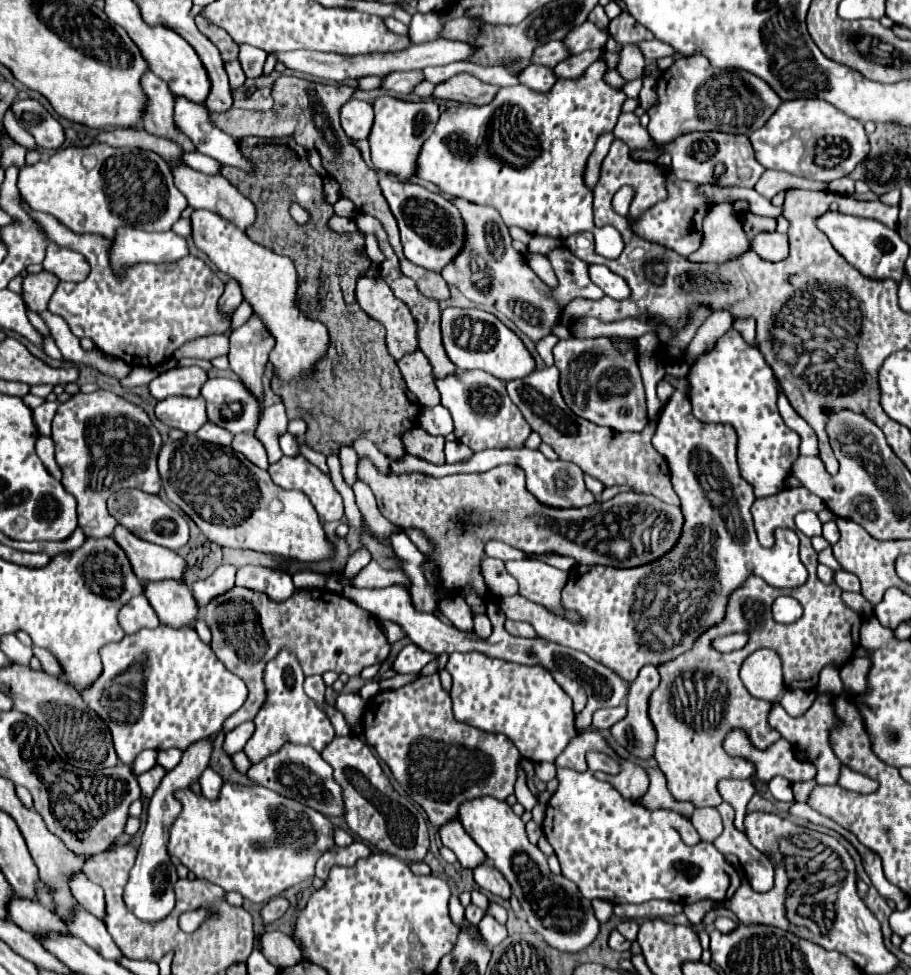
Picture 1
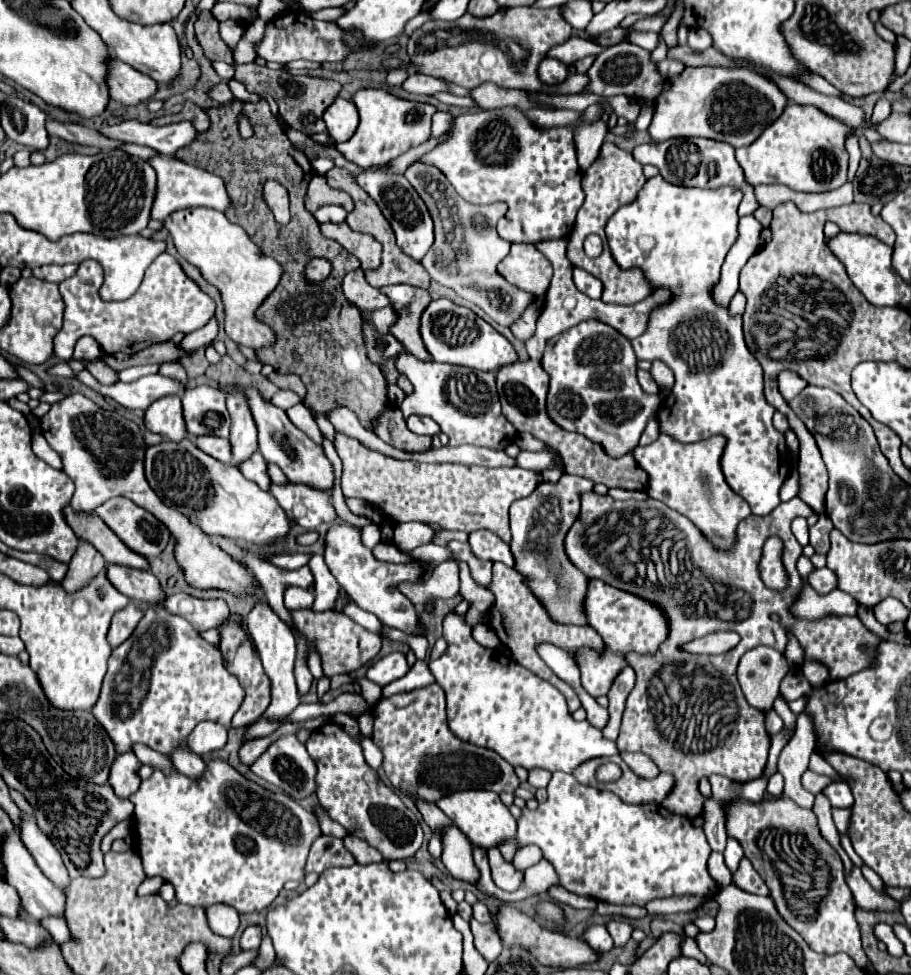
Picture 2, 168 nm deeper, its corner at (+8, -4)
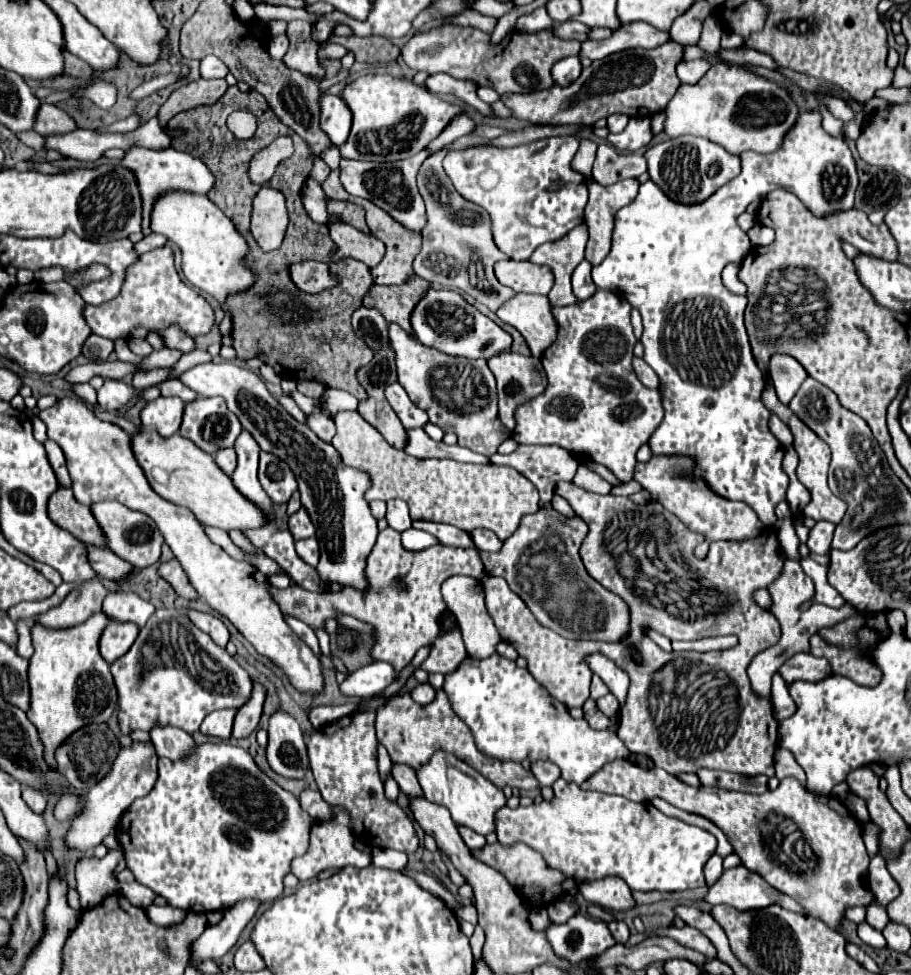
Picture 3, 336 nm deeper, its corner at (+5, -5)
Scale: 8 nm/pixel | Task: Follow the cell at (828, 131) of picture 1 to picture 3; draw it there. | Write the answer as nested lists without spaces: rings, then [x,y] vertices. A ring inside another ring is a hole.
[[[819,111],[801,113],[795,127],[787,131],[787,137],[783,137],[783,143],[777,151],[767,155],[747,151],[739,157],[743,165],[739,177],[723,185],[703,203],[675,203],[657,187],[657,183],[651,179],[645,181],[639,187],[635,201],[617,211],[611,251],[603,263],[593,269],[593,281],[599,289],[623,291],[625,299],[635,309],[639,309],[643,317],[643,359],[665,385],[661,393],[665,417],[649,439],[653,455],[681,453],[695,457],[699,463],[695,475],[701,475],[707,485],[721,497],[747,503],[757,513],[759,521],[771,527],[777,521],[775,507],[785,499],[789,483],[785,471],[781,469],[785,451],[769,431],[771,411],[767,411],[761,401],[765,379],[763,371],[755,363],[743,325],[747,299],[725,289],[721,283],[721,271],[727,263],[743,259],[751,249],[747,233],[737,225],[737,217],[749,203],[755,199],[765,199],[773,189],[783,187],[797,195],[801,203],[817,217],[823,217],[831,211],[847,211],[853,207],[857,167],[847,143],[825,133],[821,127]]]

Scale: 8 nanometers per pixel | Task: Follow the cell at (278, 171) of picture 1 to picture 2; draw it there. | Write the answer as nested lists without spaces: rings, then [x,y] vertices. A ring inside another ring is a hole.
[[[266,98],[258,102],[240,102],[230,100],[228,104],[206,108],[210,116],[210,128],[196,134],[196,138],[180,148],[176,156],[180,160],[192,162],[220,178],[224,178],[230,206],[226,216],[230,222],[240,224],[252,242],[260,246],[266,256],[272,256],[282,264],[282,276],[274,292],[260,304],[256,318],[268,324],[276,336],[276,342],[268,348],[256,350],[256,356],[262,364],[274,366],[280,374],[298,374],[308,388],[306,408],[326,414],[328,406],[348,406],[364,422],[364,428],[370,428],[370,420],[380,414],[380,410],[390,408],[386,398],[386,378],[380,368],[368,362],[364,342],[362,342],[362,318],[358,308],[354,308],[344,292],[342,280],[350,270],[360,268],[360,260],[346,252],[334,240],[322,236],[316,218],[304,208],[304,196],[314,168],[310,166],[304,152],[292,148],[286,132],[280,128],[276,118],[270,112]],[[246,116],[254,128],[252,138],[242,138],[238,132],[238,120]],[[272,178],[278,180],[290,194],[290,212],[292,218],[288,224],[278,224],[262,200],[262,184]],[[314,258],[326,258],[332,262],[330,280],[310,284],[304,280],[304,264]]]

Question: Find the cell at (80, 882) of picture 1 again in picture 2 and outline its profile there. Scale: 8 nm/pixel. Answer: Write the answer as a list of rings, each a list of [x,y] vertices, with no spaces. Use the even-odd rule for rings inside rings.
[[[22,814],[18,830],[20,830],[20,838],[22,838],[24,846],[30,850],[30,854],[34,856],[36,864],[40,866],[40,870],[56,886],[60,886],[62,890],[66,890],[68,884],[70,884],[66,866],[64,866],[64,862],[60,858],[60,852],[54,848],[52,840],[38,828],[36,818],[28,816],[28,814]]]

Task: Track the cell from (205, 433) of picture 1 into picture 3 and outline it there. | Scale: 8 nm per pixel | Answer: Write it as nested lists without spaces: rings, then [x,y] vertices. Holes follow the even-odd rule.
[[[227,447],[227,449],[223,449],[223,451],[217,451],[217,453],[213,455],[213,459],[215,459],[215,463],[217,463],[227,475],[231,475],[233,469],[235,469],[235,465],[237,465],[235,449],[231,449],[231,447]]]

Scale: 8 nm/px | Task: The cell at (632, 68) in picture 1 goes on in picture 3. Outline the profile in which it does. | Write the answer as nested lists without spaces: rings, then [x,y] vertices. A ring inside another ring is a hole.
[[[667,41],[655,49],[627,49],[621,53],[613,53],[605,59],[593,61],[587,69],[581,71],[579,79],[575,79],[569,87],[553,85],[551,89],[537,93],[503,95],[501,101],[505,103],[507,109],[511,109],[511,115],[515,119],[543,125],[567,123],[585,125],[585,121],[595,123],[601,117],[609,117],[616,113],[637,115],[643,105],[645,109],[655,114],[665,109],[665,105],[671,101],[677,87],[681,85],[681,81],[675,75],[675,65],[681,61],[681,57],[683,47],[675,41]]]

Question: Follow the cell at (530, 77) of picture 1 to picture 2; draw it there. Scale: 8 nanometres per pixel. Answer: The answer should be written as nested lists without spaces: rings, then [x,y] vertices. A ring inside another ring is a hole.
[[[546,58],[540,64],[540,80],[544,84],[562,84],[568,78],[568,66],[556,58]]]

